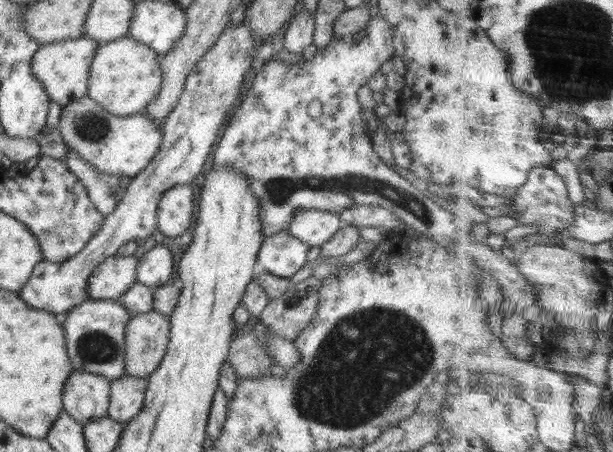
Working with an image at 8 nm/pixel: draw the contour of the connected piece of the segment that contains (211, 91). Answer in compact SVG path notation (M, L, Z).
M231 22L229 23L208 53L204 54L204 57L188 73L184 90L161 128L163 139L154 158L136 176L127 180L121 192L121 199L116 203L112 214L105 217L105 222L100 230L88 241L88 244L78 255L72 256L70 260L62 263L44 260L36 265L32 276L26 282L26 286L19 291L20 299L24 303L30 308L45 310L48 313L63 317L65 311L69 311L73 306L78 306L78 304L88 300L88 278L96 270L96 266L100 266L106 258L114 257L120 246L130 242L130 240L145 240L152 236L154 230L157 230L157 206L164 192L174 186L189 184L203 176L202 168L204 168L204 164L210 156L210 150L218 138L217 133L220 132L220 126L224 120L230 117L230 110L234 110L232 106L234 106L236 98L242 98L244 94L241 90L242 80L246 76L246 70L254 64L252 54L256 52L255 42L258 39L262 38L253 34L249 24L242 22L233 27Z

